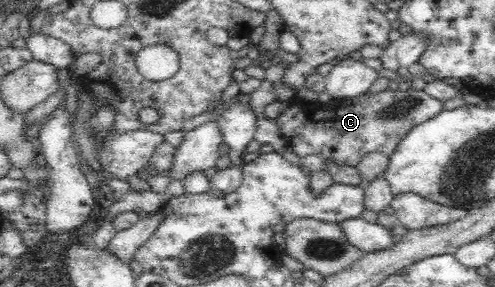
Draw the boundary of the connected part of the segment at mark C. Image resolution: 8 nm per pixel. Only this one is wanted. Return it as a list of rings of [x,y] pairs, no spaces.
[[[413,87],[405,89],[405,91],[400,88],[396,90],[386,88],[379,93],[365,91],[365,93],[359,93],[359,96],[355,98],[332,97],[327,104],[319,101],[315,103],[305,101],[298,94],[287,104],[288,107],[285,111],[274,120],[278,134],[282,138],[281,141],[286,147],[285,151],[289,151],[301,159],[307,155],[315,155],[325,161],[332,161],[338,167],[341,165],[357,167],[363,161],[363,157],[367,157],[369,153],[375,153],[375,151],[389,157],[411,129],[432,119],[443,110],[443,102],[430,97],[425,90]]]

